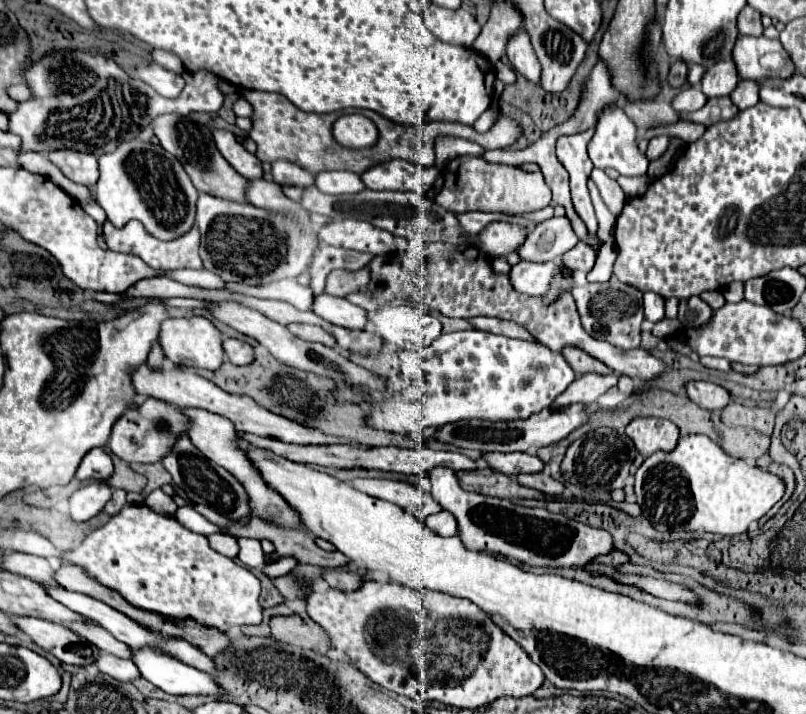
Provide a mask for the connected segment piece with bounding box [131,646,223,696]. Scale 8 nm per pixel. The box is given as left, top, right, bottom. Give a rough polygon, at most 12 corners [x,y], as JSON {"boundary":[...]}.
{"boundary":[[131,648],[141,676],[167,694],[221,694],[209,674],[163,650]]}

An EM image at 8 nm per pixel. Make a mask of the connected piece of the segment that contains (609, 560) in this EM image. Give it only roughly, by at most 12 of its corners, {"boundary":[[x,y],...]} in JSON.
{"boundary":[[621,550],[595,558],[593,562],[621,566],[629,562],[629,556]]}

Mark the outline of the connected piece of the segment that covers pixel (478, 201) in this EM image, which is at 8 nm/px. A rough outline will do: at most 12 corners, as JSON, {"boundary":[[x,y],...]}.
{"boundary":[[475,156],[447,164],[435,202],[519,216],[551,204],[543,174]]}

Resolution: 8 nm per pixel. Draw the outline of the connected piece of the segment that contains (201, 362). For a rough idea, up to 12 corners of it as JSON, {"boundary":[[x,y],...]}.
{"boundary":[[205,318],[159,326],[167,360],[217,370],[221,332]]}

